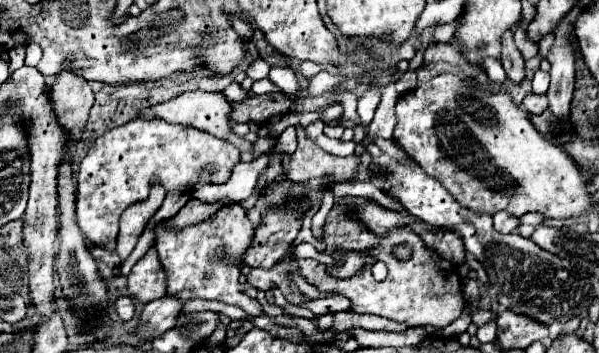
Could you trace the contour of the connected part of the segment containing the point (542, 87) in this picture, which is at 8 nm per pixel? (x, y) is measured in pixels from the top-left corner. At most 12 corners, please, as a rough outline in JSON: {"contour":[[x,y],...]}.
{"contour":[[539,69],[533,77],[533,93],[547,93],[549,73]]}

